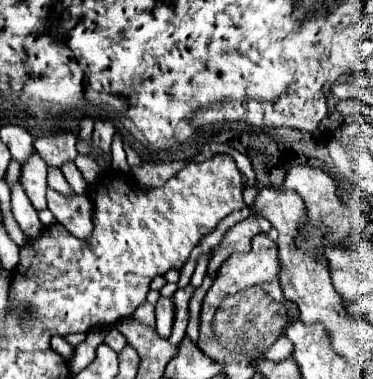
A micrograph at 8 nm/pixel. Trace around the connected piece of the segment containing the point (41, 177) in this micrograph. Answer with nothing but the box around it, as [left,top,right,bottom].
[21,150,47,210]

